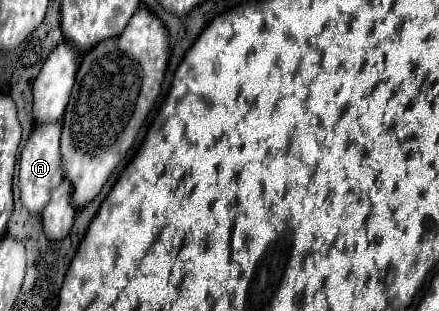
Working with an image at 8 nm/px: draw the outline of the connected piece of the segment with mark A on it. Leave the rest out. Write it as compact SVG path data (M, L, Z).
M60 122L36 124L22 154L20 154L20 172L18 172L18 176L20 176L20 200L30 214L40 214L48 202L50 190L58 188L58 184L64 180L60 136L62 136Z

